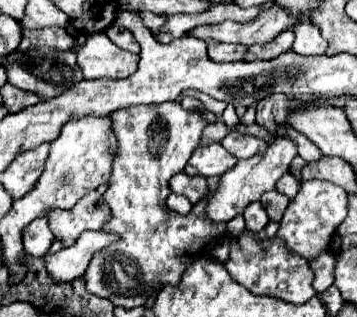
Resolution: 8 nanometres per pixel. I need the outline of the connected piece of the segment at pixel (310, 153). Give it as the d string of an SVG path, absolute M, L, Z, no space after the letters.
M289 129L289 139L297 141L297 149L299 149L299 155L305 159L305 161L315 161L315 159L321 159L321 151L317 145L313 145L305 135L297 133L295 129Z

